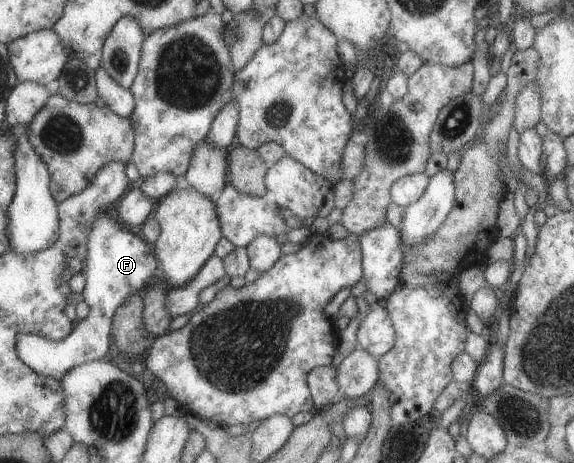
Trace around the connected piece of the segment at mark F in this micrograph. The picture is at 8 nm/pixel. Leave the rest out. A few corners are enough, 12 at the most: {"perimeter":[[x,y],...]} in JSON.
{"perimeter":[[112,214],[83,262],[89,315],[62,341],[20,334],[21,359],[61,383],[112,350],[112,317],[158,268]]}

